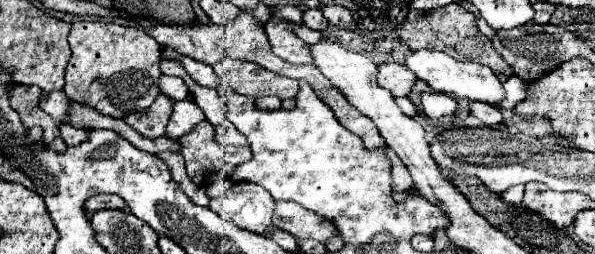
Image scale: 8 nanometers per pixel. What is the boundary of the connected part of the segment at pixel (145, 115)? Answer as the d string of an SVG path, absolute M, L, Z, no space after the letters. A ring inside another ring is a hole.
M160 95L152 107L130 113L128 117L124 117L124 121L132 129L136 129L140 135L144 135L148 139L156 139L166 133L166 125L168 125L172 107L174 107L174 101L166 95Z

